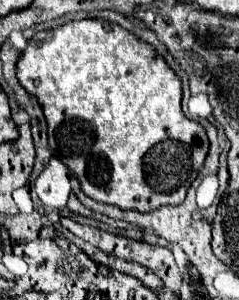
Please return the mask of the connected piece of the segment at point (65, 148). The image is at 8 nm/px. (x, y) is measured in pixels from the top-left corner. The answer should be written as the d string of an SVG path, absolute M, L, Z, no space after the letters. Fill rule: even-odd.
M76 20L36 32L18 58L16 76L26 92L40 100L48 120L50 148L78 176L86 196L138 212L184 202L186 190L192 184L192 172L196 180L210 142L204 126L184 116L180 108L182 80L154 46L110 20Z

